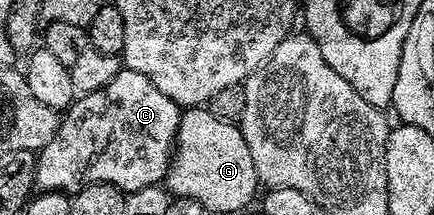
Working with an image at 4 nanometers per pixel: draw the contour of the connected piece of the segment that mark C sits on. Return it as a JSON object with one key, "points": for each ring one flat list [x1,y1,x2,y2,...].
{"points":[[123,68,112,80,108,80,108,84,104,84,104,88,96,88,96,92,88,92,88,96,83,98,75,97,74,103,64,111,58,124,56,136,52,136,52,140,48,140,44,149,37,151,34,163,34,185,39,191,60,190,71,196,92,184,112,184,126,194,136,192,140,188,157,186,165,179,166,169,170,166,170,160,174,153,174,137,178,135,178,125,181,119,182,110,179,106,172,100,168,100,168,96,164,96,164,92,160,92,160,88,156,88,156,84,152,84,152,80,148,80,148,76,140,76,140,72,132,72]]}

